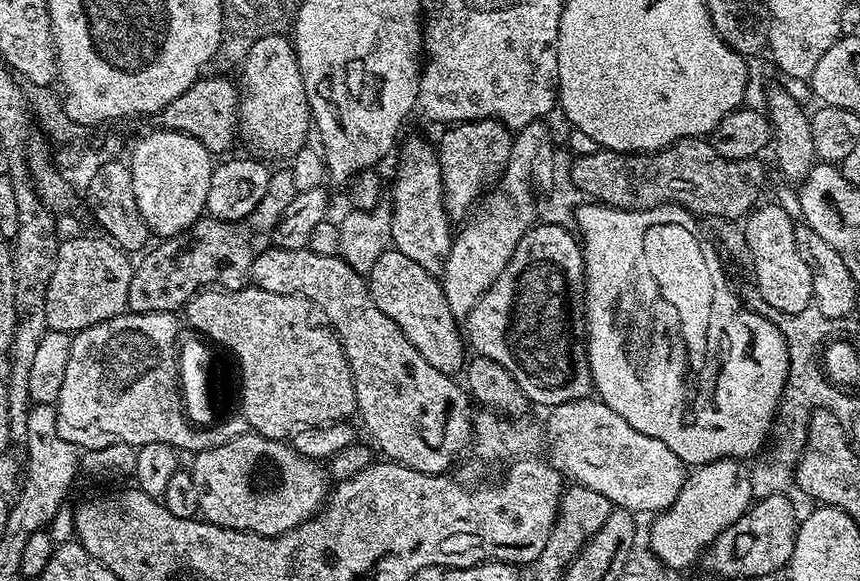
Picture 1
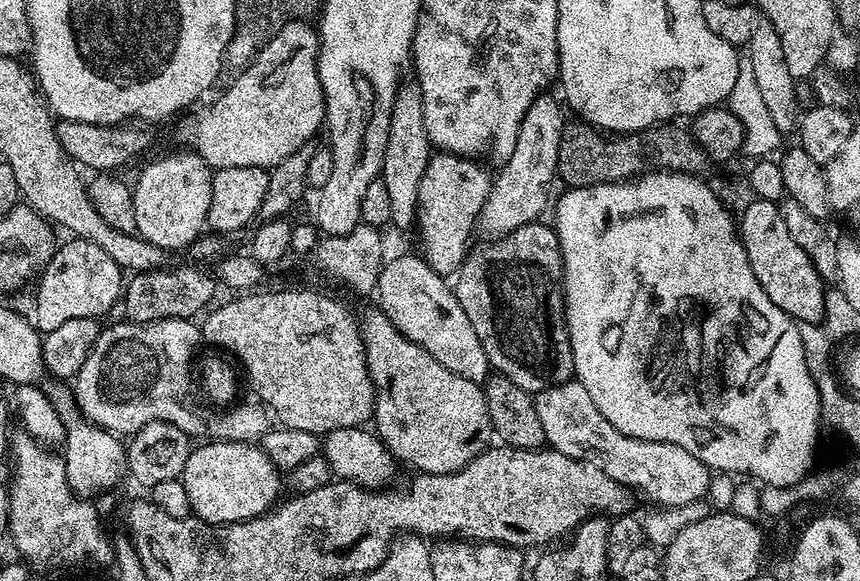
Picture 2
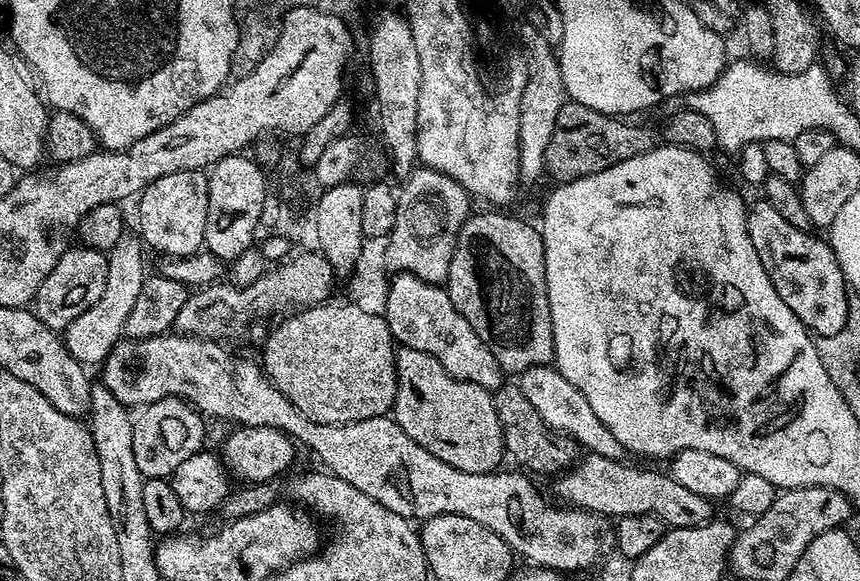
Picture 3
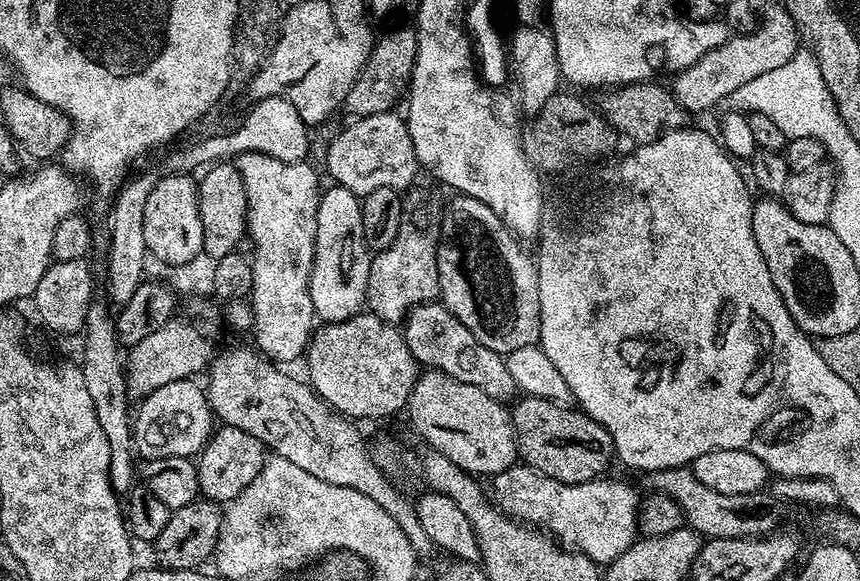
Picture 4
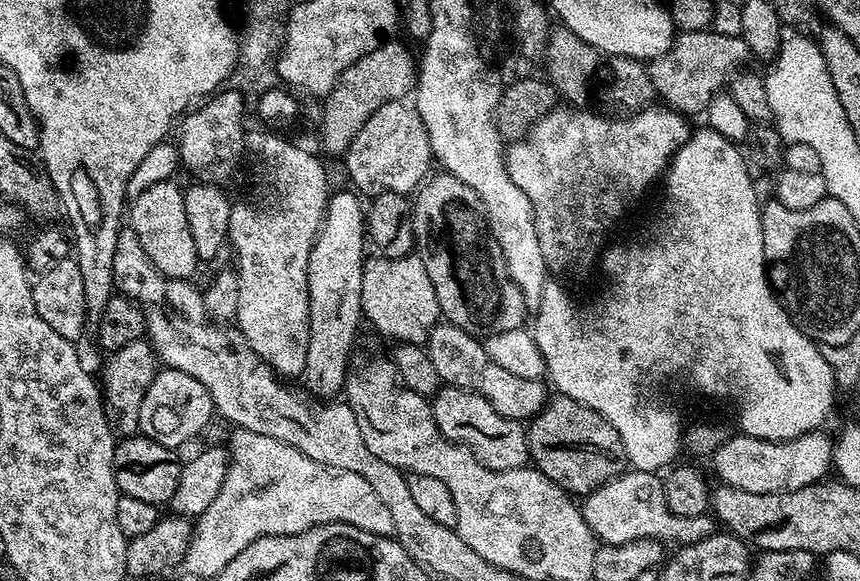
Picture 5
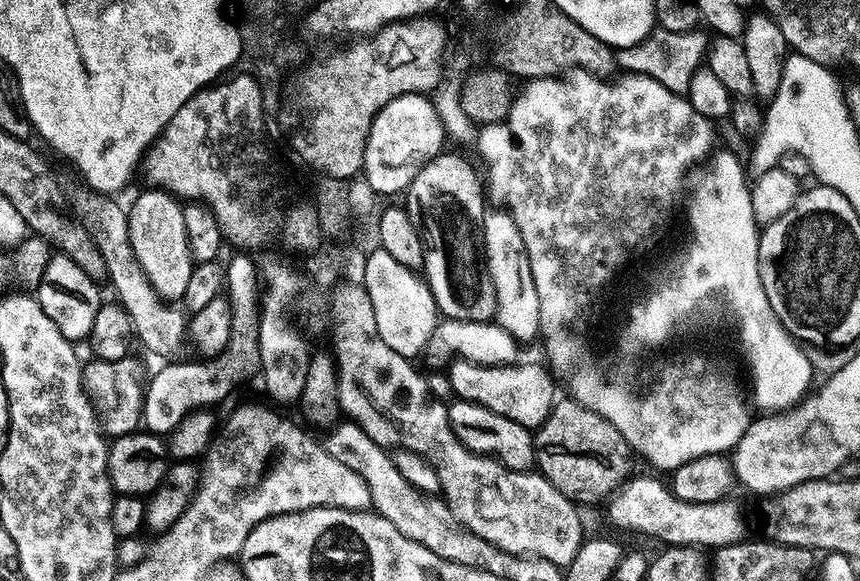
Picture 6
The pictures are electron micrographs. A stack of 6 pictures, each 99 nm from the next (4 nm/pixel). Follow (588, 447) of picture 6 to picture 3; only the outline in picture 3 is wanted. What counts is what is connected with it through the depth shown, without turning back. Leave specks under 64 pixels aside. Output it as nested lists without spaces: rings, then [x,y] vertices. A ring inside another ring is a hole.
[[[505,382],[494,393],[496,409],[498,410],[498,422],[504,431],[504,446],[509,457],[517,460],[521,469],[529,473],[552,472],[551,474],[563,474],[577,463],[578,445],[572,437],[564,432],[556,432],[541,418],[538,410],[530,406],[526,394],[522,394],[519,383]]]

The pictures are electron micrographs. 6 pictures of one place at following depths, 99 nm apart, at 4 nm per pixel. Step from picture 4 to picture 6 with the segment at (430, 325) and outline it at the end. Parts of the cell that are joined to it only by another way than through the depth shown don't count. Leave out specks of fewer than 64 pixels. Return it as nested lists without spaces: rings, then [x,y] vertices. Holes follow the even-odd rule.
[[[457,358],[448,365],[446,375],[452,384],[453,393],[459,399],[486,406],[490,410],[494,410],[494,414],[502,414],[502,418],[510,418],[521,424],[523,428],[535,430],[546,422],[552,405],[558,399],[555,384],[557,381],[554,379],[553,373],[543,363],[541,364],[517,362],[485,366],[471,364],[469,360]]]

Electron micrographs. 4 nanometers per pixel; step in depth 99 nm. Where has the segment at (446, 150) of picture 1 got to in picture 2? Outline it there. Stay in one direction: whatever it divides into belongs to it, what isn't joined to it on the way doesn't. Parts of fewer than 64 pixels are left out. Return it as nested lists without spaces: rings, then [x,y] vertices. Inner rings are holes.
[[[437,151],[429,155],[422,182],[418,182],[414,219],[414,232],[420,235],[418,252],[439,276],[451,277],[470,247],[468,234],[477,223],[490,187],[490,172],[488,176],[480,164],[467,156]]]

